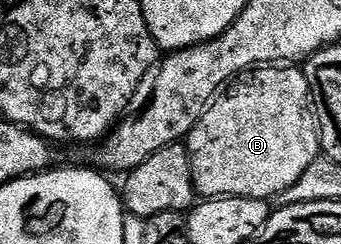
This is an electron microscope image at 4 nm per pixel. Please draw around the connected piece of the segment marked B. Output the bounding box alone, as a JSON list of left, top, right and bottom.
[185,67,321,201]

